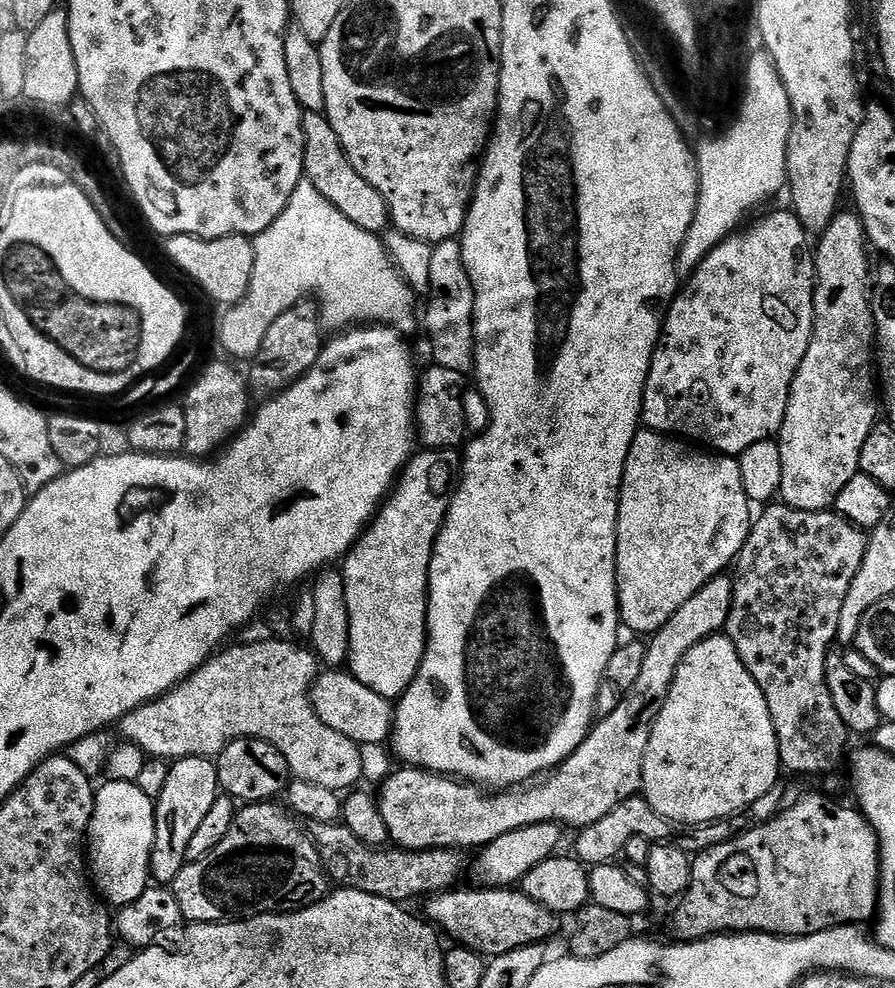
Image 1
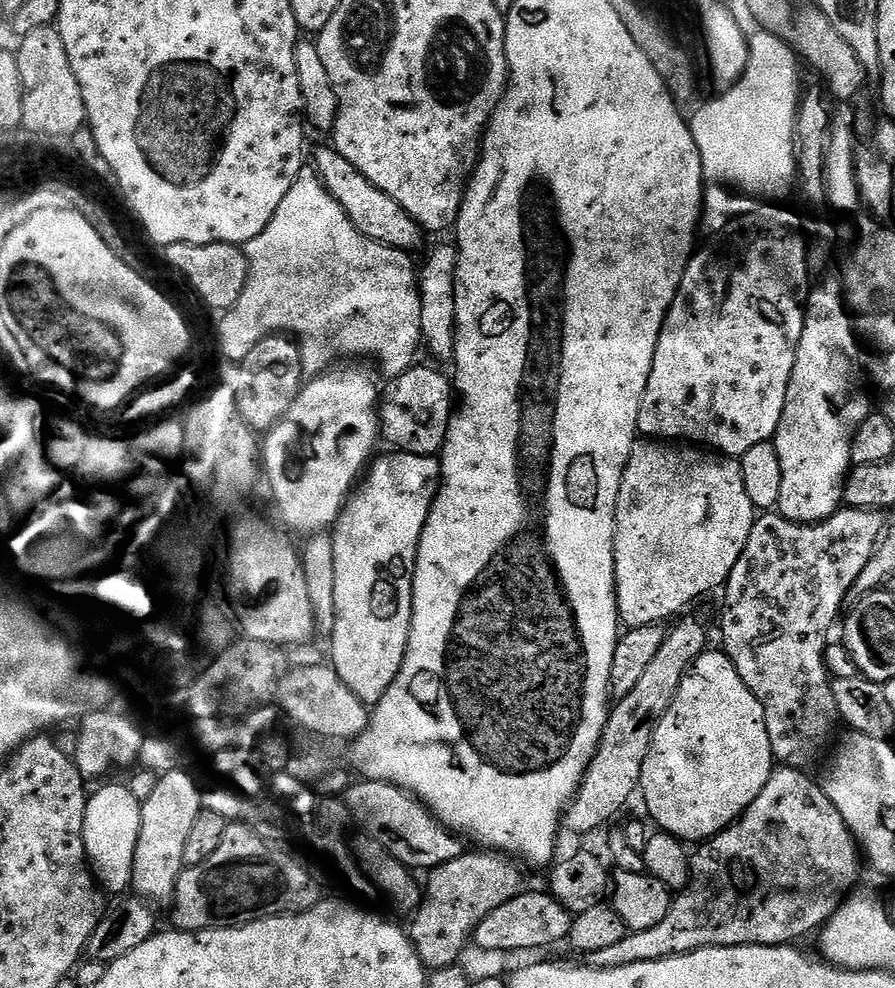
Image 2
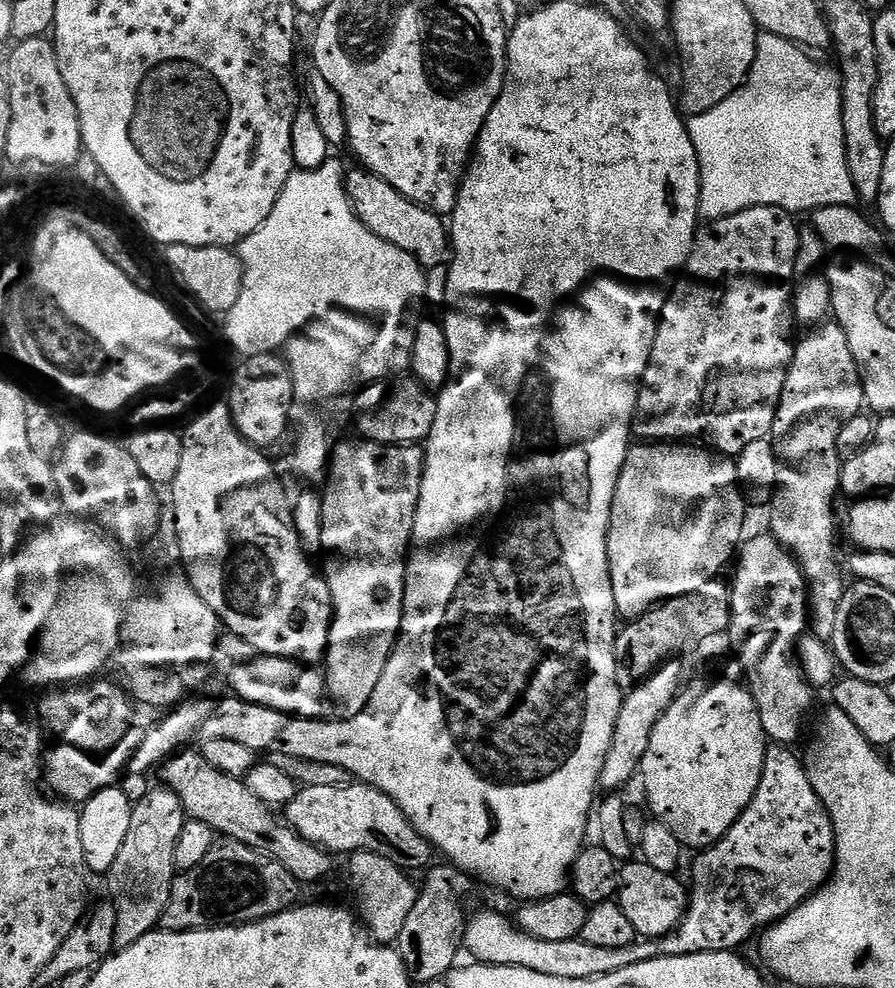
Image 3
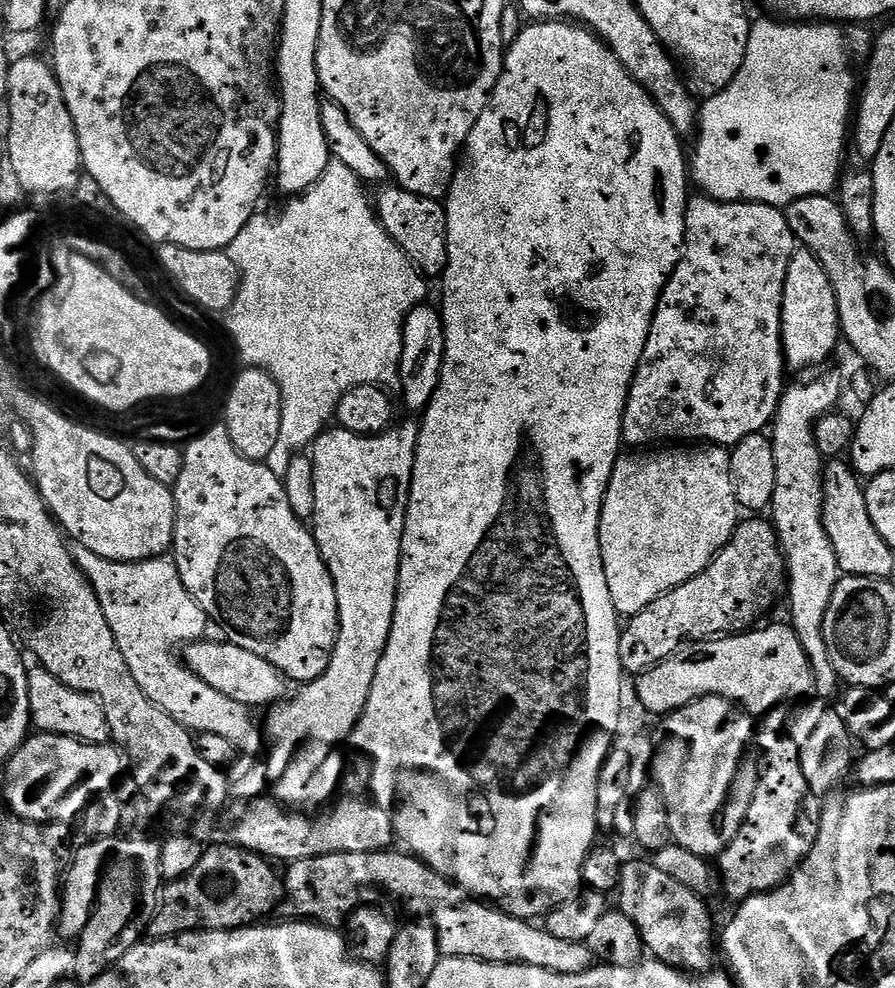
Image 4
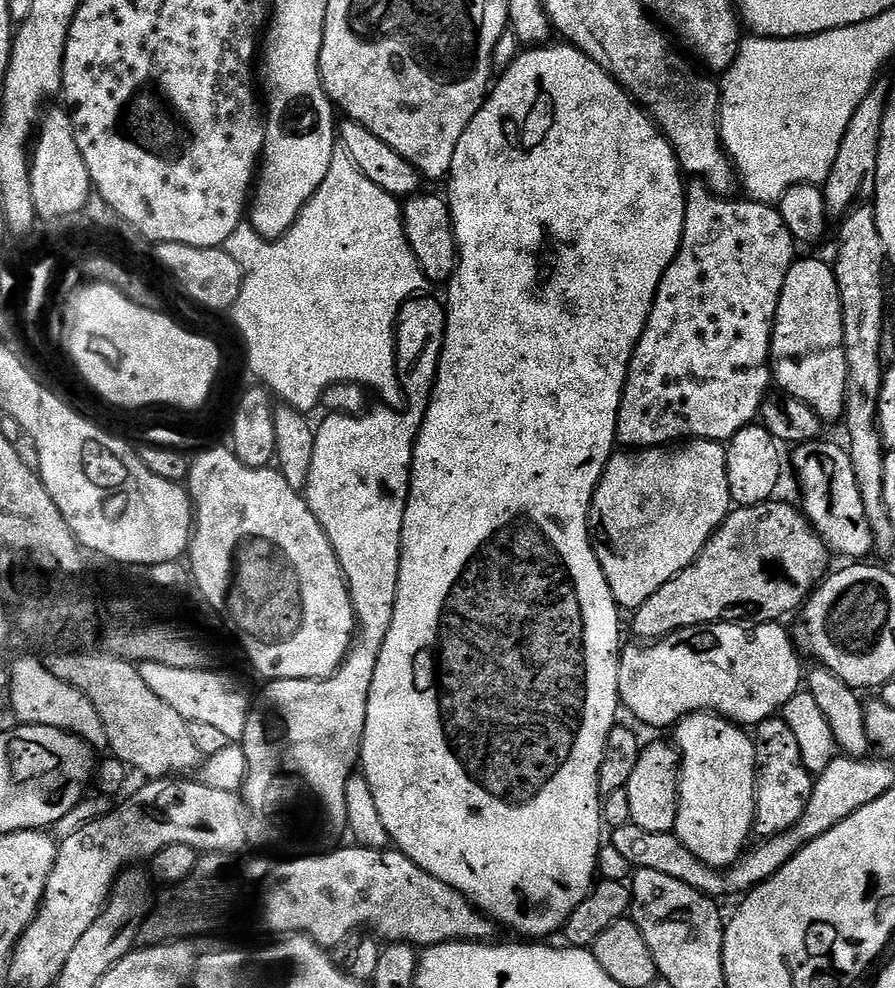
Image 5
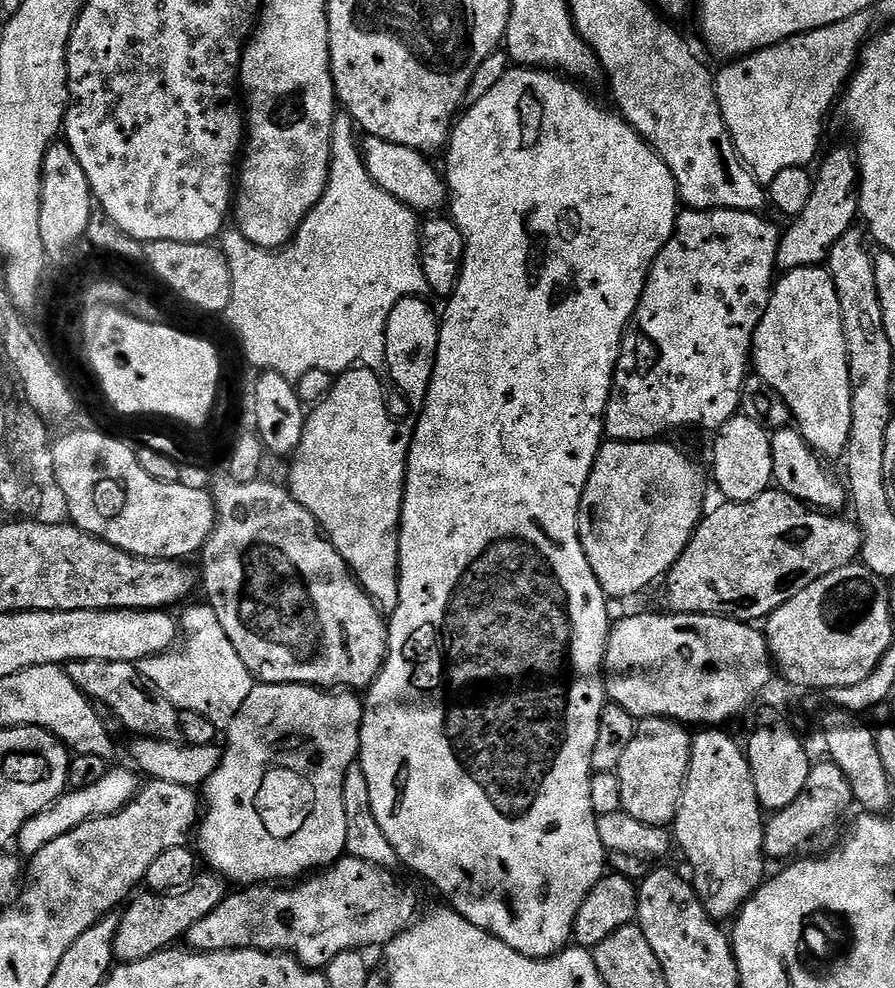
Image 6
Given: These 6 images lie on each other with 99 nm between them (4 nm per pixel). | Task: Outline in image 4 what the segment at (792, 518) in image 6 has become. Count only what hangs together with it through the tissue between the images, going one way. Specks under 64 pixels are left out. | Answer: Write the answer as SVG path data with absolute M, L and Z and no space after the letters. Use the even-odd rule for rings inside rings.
M744 518L736 525L734 534L726 546L690 582L682 582L674 590L662 594L650 606L642 609L637 616L631 617L623 625L620 634L620 667L628 674L639 674L655 664L660 664L668 656L672 656L685 644L693 640L707 640L725 634L739 634L751 629L756 619L775 602L781 599L786 588L786 565L784 554L780 549L780 539L776 529L767 519Z

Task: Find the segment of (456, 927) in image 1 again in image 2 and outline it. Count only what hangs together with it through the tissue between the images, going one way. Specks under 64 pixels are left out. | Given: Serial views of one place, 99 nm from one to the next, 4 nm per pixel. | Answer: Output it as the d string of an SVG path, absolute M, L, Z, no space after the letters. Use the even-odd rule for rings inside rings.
M521 891L519 896L498 906L476 928L474 944L488 952L520 952L523 948L548 948L551 944L567 941L572 929L573 913L557 902L547 891Z

